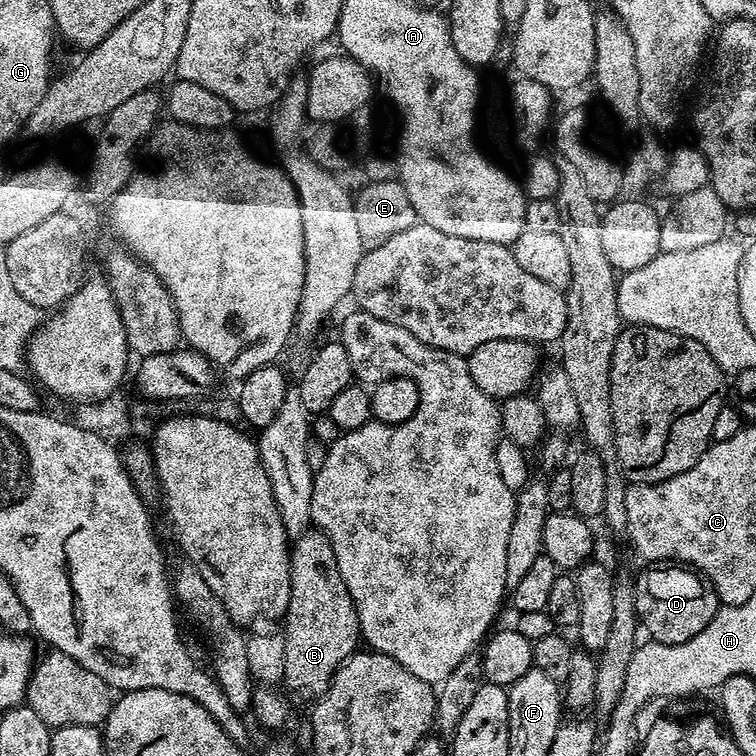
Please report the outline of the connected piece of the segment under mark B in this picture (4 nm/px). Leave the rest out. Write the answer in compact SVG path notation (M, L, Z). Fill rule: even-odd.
M307 530L295 537L290 548L292 557L292 593L288 603L288 611L282 617L282 635L286 646L286 670L283 687L288 687L300 700L315 702L324 695L333 674L347 662L352 653L361 647L362 637L360 623L354 602L350 598L350 590L346 590L346 582L342 582L342 570L338 568L338 558L334 554L334 546L330 538L319 530Z

